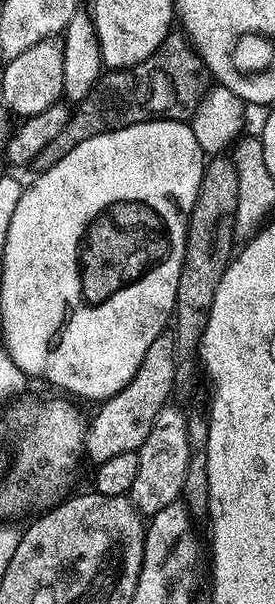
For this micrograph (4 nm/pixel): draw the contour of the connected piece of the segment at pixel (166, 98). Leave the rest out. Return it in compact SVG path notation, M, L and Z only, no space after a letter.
M177 31L170 32L146 61L132 69L102 72L99 91L90 93L76 106L63 131L59 131L59 135L55 135L55 139L37 156L36 168L41 171L50 169L67 155L67 151L79 147L79 143L87 143L87 139L95 139L95 135L100 133L154 119L189 121L211 88L211 74L196 48L191 47L190 38L182 36Z

